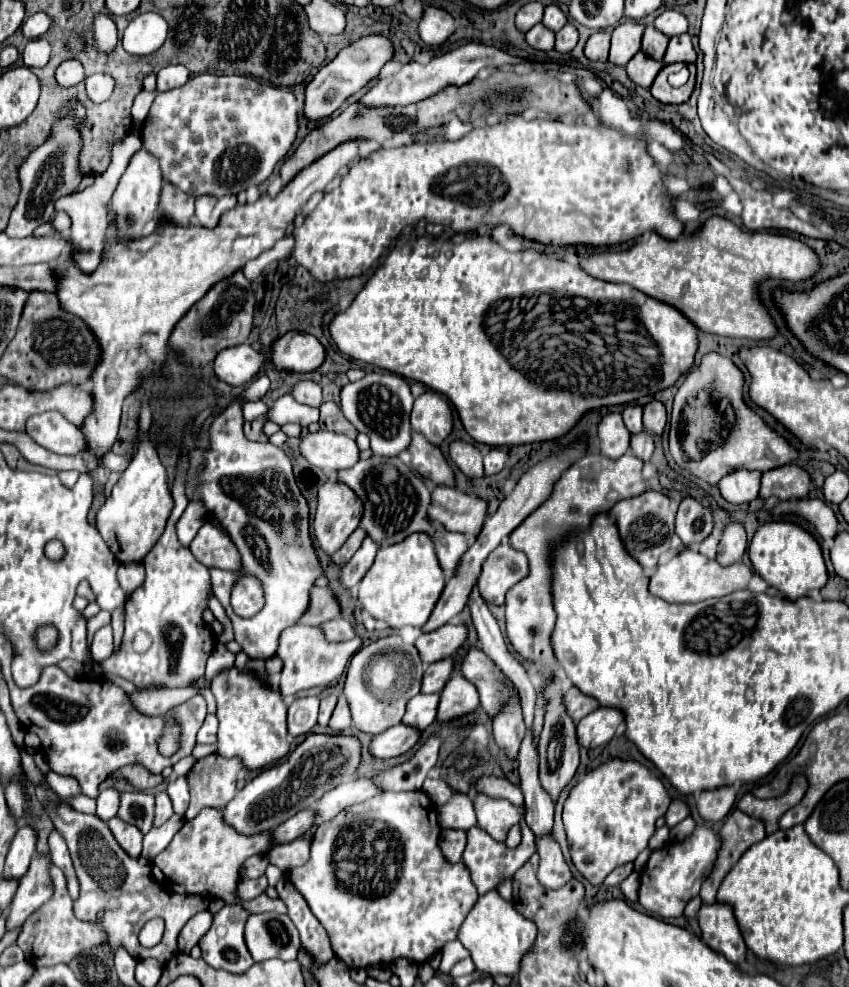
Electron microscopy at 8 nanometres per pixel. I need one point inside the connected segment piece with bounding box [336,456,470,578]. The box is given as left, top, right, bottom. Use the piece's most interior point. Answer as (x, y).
(395, 498)

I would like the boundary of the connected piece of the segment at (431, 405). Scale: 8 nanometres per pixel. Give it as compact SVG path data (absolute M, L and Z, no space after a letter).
M434 390L416 398L412 408L412 428L422 432L432 444L440 444L452 432L452 410L446 398Z

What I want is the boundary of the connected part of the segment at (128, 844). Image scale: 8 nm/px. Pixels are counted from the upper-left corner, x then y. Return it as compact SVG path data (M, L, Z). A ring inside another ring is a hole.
M116 816L108 822L108 828L114 834L114 838L118 840L118 844L124 848L124 852L128 852L128 856L134 856L134 858L140 856L140 852L142 852L142 832L138 828L122 822Z

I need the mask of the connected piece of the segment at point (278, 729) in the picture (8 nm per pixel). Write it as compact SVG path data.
M236 668L220 674L212 682L212 694L216 696L218 702L218 754L224 758L238 758L246 770L260 770L274 766L278 760L286 758L290 752L290 736L286 730L286 704L280 698L278 690L266 688L256 676L250 672L238 672Z

